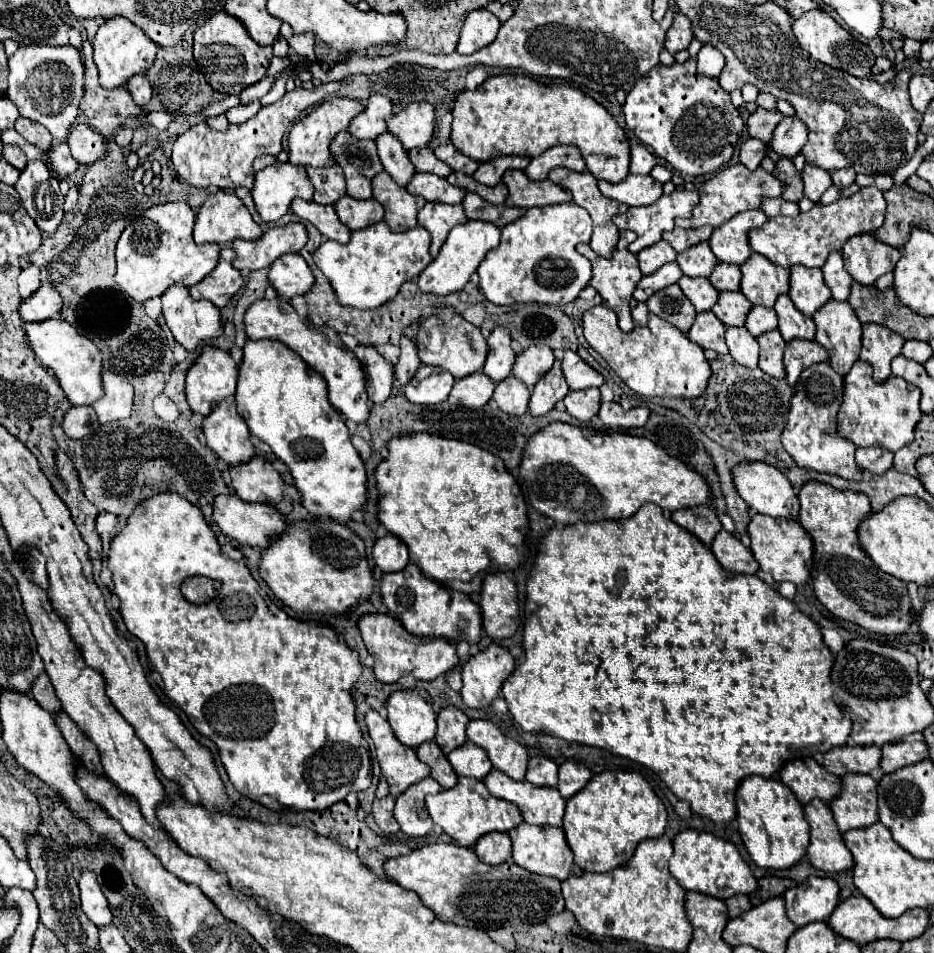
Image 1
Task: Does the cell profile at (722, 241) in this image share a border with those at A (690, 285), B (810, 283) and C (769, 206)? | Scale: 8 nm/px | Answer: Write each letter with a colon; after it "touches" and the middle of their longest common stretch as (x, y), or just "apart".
A: apart
B: apart
C: touches (763, 212)

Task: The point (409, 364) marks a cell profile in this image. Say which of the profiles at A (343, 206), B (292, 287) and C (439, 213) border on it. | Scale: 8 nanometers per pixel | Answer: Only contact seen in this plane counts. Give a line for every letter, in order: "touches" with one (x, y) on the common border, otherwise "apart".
A: apart
B: apart
C: apart

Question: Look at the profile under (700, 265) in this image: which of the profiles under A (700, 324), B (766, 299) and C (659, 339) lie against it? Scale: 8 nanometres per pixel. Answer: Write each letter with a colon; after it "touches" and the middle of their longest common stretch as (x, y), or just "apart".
A: apart
B: apart
C: apart

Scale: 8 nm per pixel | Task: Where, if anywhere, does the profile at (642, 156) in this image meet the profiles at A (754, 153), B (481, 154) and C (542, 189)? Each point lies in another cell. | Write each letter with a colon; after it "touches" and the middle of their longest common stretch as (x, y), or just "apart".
A: apart
B: touches (629, 157)
C: apart

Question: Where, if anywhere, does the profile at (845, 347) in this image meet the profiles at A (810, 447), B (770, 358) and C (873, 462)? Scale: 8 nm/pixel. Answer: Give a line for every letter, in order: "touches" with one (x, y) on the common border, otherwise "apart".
A: touches (835, 370)
B: apart
C: apart

